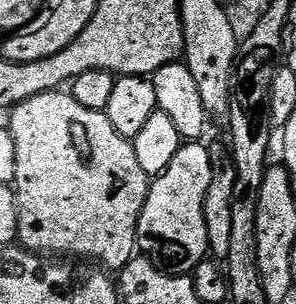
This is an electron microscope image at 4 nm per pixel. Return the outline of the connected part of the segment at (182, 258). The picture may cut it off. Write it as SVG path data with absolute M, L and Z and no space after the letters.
M183 143L176 151L176 159L153 178L138 220L138 249L153 258L159 269L190 275L201 261L207 260L209 239L204 201L212 177L209 148L202 143Z

